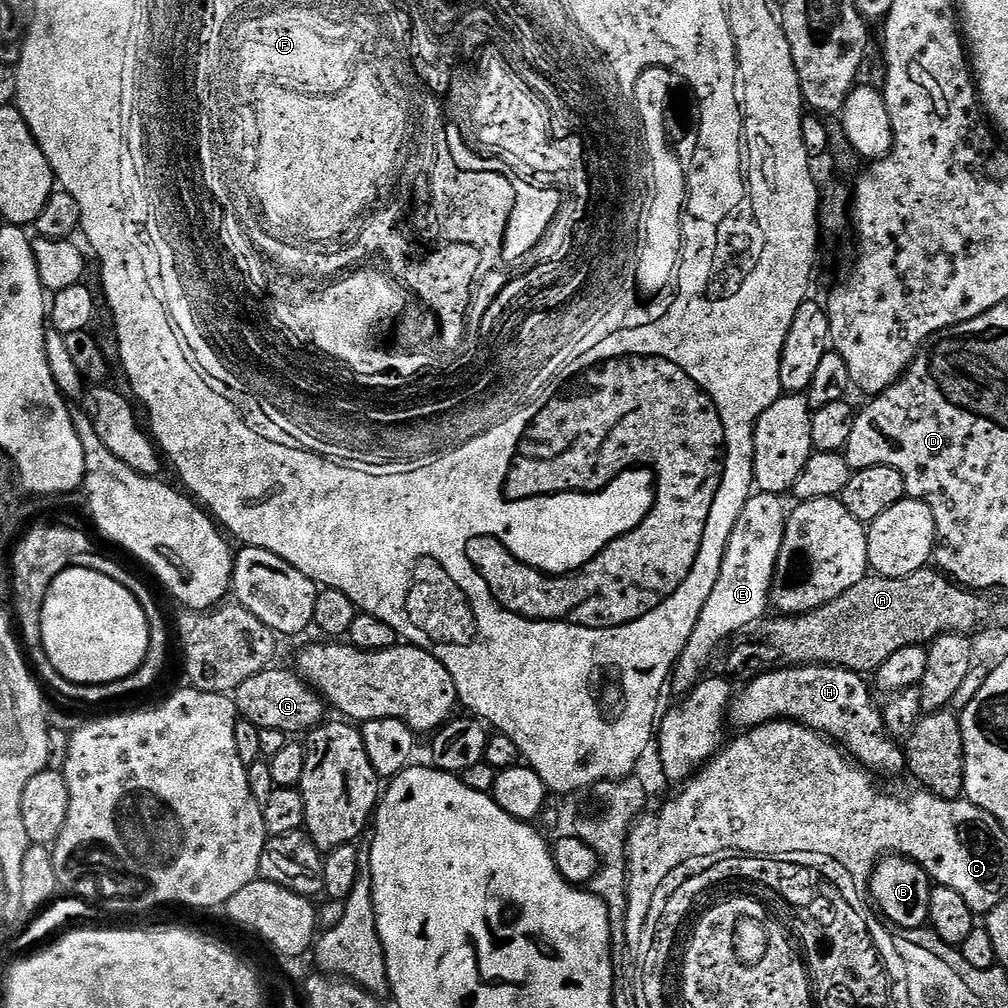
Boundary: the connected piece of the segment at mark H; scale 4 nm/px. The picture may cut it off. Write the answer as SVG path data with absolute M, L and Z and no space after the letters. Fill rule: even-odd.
M813 664L813 665L791 665L791 666L778 666L773 668L769 672L761 672L756 677L753 677L750 681L747 681L746 688L731 702L729 703L726 720L727 723L732 727L736 728L735 731L748 731L751 728L757 728L759 725L768 724L772 720L795 720L797 723L802 723L807 725L808 728L812 728L816 731L822 731L825 735L828 735L831 739L842 743L845 746L848 754L852 758L858 761L863 767L869 770L875 770L877 773L880 772L904 772L906 768L906 752L903 747L900 748L895 739L888 735L885 731L885 722L883 717L883 711L880 708L874 706L874 700L872 698L872 692L870 690L869 684L865 681L867 680L861 673L849 670L849 668L839 668L836 665L824 665L824 664Z

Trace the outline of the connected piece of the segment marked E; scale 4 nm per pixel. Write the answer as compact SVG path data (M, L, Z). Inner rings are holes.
M757 491L748 497L728 539L718 582L698 618L698 626L694 628L690 642L676 659L676 666L672 670L670 688L679 694L691 692L700 683L705 675L704 667L715 654L716 647L718 652L722 642L765 619L767 612L764 611L770 608L772 575L776 573L778 554L784 541L784 528L788 524L788 512L780 500L783 499L775 492Z

